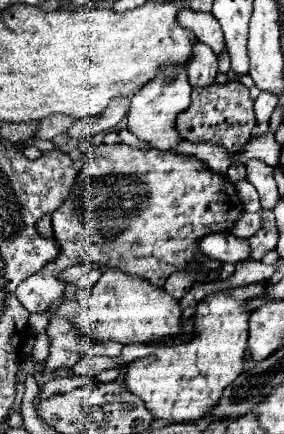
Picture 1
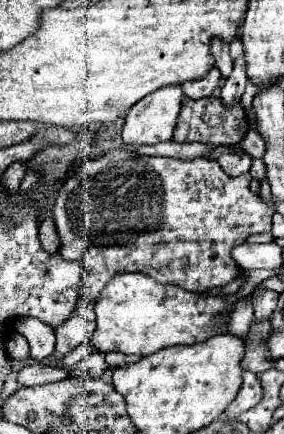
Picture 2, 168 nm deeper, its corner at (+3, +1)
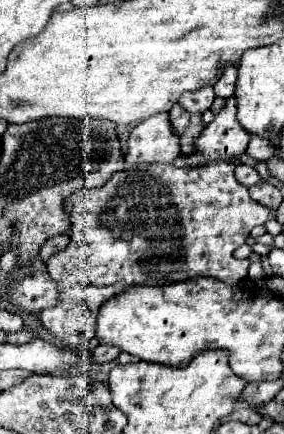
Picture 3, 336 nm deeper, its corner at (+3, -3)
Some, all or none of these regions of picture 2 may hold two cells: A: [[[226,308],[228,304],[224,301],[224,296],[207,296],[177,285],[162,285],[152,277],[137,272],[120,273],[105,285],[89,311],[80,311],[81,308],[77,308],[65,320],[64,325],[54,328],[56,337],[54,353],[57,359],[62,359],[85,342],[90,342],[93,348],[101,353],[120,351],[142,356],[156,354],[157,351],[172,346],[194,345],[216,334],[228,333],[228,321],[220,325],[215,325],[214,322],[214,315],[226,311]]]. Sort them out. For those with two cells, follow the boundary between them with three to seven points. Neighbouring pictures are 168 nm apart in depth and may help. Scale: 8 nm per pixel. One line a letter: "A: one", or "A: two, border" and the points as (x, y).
A: two, border (92, 308), (95, 314), (95, 329), (90, 341)

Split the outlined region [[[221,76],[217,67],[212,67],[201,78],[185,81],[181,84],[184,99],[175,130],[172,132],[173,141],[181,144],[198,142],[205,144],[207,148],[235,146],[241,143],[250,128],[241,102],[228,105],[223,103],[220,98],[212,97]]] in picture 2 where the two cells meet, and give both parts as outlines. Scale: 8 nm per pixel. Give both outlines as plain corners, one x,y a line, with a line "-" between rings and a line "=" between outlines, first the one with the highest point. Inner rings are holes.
212,67
201,78
185,81
180,87
184,96
191,99
212,97
213,91
218,87
217,83
221,76
221,72
217,70
217,67
=
184,96
178,121
172,132
172,140
181,144
198,142
205,144
207,148
235,146
241,143
250,128
249,124
241,102
228,105
217,97
191,99

